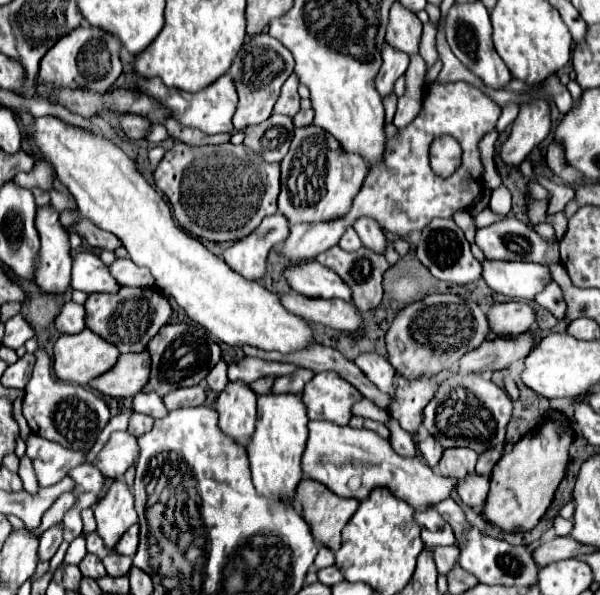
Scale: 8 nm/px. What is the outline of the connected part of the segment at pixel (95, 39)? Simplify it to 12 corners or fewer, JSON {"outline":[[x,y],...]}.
{"outline":[[82,23],[44,55],[38,83],[104,93],[122,43]]}

